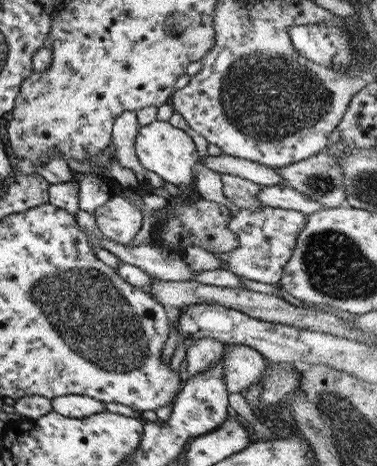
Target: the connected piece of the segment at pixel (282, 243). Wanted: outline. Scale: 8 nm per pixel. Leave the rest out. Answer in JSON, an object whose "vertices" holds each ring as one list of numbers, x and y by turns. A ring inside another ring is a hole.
{"vertices":[[258,207,256,210,240,208,231,215,228,230,236,234,238,247,234,251,215,253,219,261,223,261,225,269,237,277,250,281,274,284,283,274,284,265,296,247,296,237,304,227,306,215,288,209]]}

